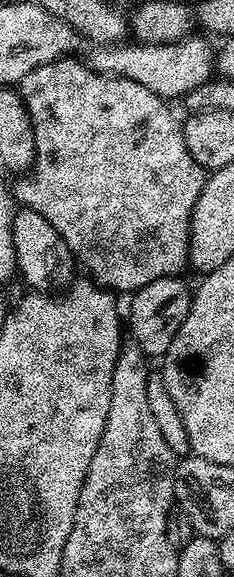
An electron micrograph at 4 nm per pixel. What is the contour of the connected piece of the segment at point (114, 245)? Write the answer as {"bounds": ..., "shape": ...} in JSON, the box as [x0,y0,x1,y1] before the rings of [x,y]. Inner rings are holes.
{"bounds":[16,57,207,293],"shape":[[[78,57],[57,59],[48,65],[40,65],[28,73],[20,84],[20,94],[24,105],[30,114],[34,140],[36,141],[36,157],[30,179],[30,191],[17,192],[16,199],[22,207],[36,209],[56,233],[68,245],[68,249],[76,256],[77,262],[87,267],[89,278],[100,287],[111,293],[126,291],[133,293],[144,289],[151,281],[160,281],[160,277],[181,276],[182,270],[187,270],[190,258],[190,218],[196,205],[196,197],[200,197],[200,189],[204,189],[207,172],[188,153],[188,145],[184,141],[182,123],[174,116],[174,111],[167,100],[162,99],[152,89],[144,89],[144,85],[136,85],[136,81],[121,79],[118,75],[102,75],[95,71],[89,62],[81,63]]]}

